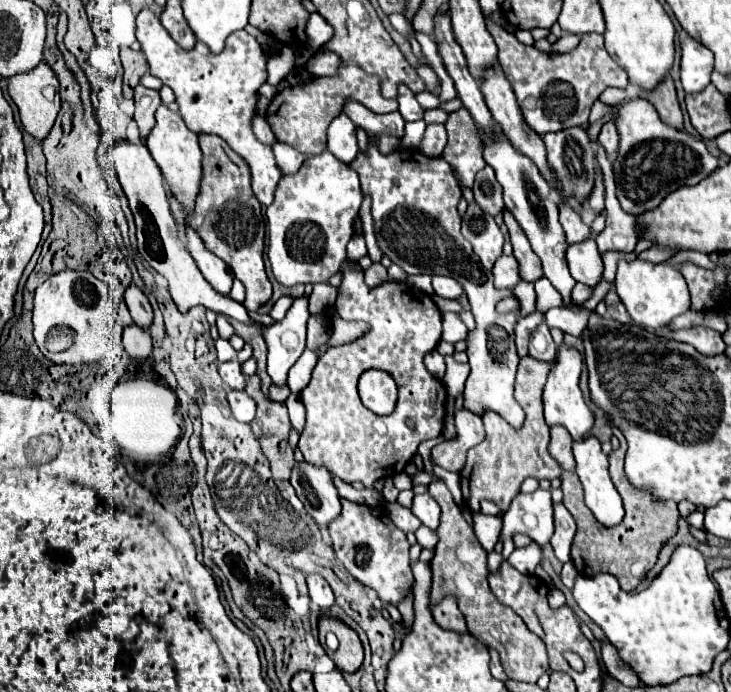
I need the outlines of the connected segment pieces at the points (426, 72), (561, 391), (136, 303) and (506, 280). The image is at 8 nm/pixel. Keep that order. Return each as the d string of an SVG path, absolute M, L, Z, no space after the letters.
M422 65L417 69L418 74L426 83L427 90L434 93L440 87L440 79L430 66Z
M560 345L554 363L556 365L550 369L548 381L544 385L544 417L546 417L548 425L556 425L556 423L564 425L572 433L574 441L580 441L594 425L594 413L586 405L582 391L578 387L580 373L582 373L582 355L574 347Z
M132 283L124 293L124 301L128 305L128 311L134 319L134 323L144 325L144 329L148 329L152 323L152 307L150 307L148 297Z
M502 255L492 267L492 275L498 289L512 289L520 281L518 261L512 255Z

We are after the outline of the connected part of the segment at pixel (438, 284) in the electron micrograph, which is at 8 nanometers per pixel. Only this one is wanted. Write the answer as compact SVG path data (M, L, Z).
M432 277L432 283L434 283L434 291L438 297L444 297L444 299L458 299L464 289L452 279L452 277Z

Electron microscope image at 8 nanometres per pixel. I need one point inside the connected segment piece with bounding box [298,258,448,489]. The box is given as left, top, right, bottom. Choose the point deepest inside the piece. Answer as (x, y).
(340, 432)

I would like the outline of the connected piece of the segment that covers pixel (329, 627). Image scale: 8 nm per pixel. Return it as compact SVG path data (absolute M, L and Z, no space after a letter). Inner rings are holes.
M326 615L320 617L318 629L320 629L320 645L328 651L328 655L336 663L336 667L346 671L346 673L358 671L358 667L362 665L362 659L364 659L362 641L360 641L358 633L354 629L350 629L346 623L342 623L340 619L326 617ZM328 631L332 631L338 637L338 649L336 651L330 651L324 643L324 637Z

